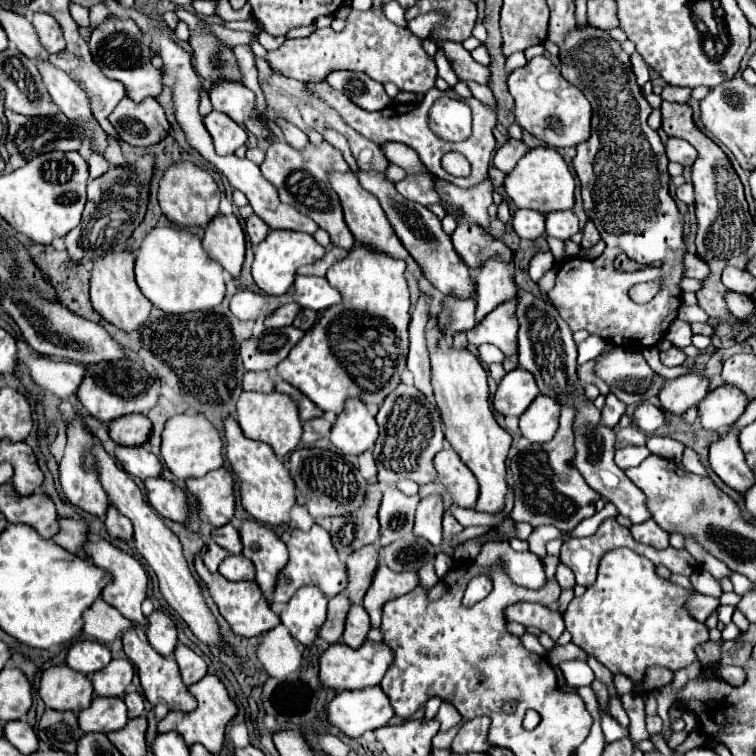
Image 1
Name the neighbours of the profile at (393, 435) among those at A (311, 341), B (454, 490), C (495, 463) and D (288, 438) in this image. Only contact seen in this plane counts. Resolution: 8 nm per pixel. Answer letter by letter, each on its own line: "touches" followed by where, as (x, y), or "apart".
A: touches (390, 393)
B: touches (433, 462)
C: touches (441, 420)
D: apart

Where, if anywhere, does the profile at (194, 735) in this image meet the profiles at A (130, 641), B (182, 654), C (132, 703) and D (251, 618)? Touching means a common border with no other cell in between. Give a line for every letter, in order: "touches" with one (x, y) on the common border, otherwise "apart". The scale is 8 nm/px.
A: touches (191, 710)
B: touches (198, 681)
C: apart
D: apart

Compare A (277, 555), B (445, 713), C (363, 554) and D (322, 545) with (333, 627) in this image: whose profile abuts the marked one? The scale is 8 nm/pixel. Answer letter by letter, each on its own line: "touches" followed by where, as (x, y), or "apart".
A: apart
B: apart
C: touches (348, 597)
D: touches (335, 594)

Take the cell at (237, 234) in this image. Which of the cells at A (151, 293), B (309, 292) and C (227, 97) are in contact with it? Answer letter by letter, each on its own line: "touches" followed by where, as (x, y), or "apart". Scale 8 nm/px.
A: touches (212, 258)
B: apart
C: apart

